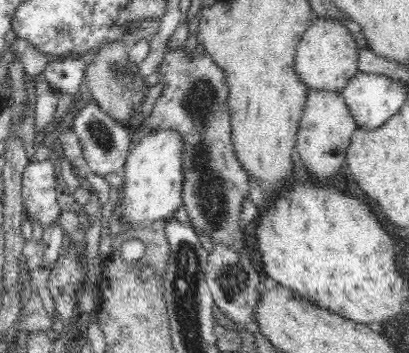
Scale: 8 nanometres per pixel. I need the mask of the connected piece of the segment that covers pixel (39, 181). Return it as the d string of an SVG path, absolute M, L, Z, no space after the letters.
M48 159L29 163L22 174L22 199L25 206L27 218L38 220L43 228L54 223L61 214L60 205L57 200L57 188L59 179L55 177L55 164Z

